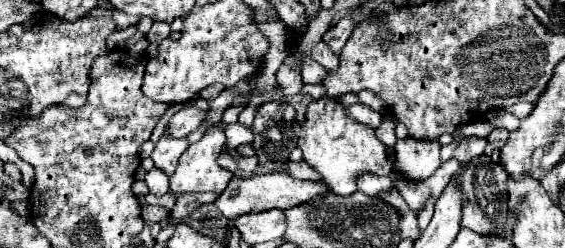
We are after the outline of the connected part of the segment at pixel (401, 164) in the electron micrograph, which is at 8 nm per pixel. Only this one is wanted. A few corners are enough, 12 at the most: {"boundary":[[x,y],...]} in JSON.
{"boundary":[[437,142],[395,146],[393,174],[411,182],[429,178],[441,164]]}

